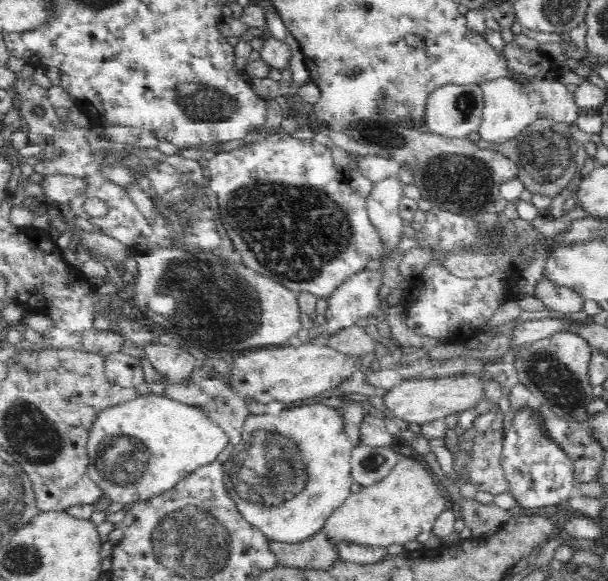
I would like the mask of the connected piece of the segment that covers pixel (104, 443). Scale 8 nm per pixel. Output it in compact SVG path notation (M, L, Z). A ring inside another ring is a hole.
M149 393L115 407L107 407L107 410L97 415L97 421L93 423L89 433L87 471L89 476L103 488L106 502L118 502L127 507L173 489L181 479L185 479L199 467L216 461L219 453L229 445L229 442L227 434L201 409L175 401L165 395Z

